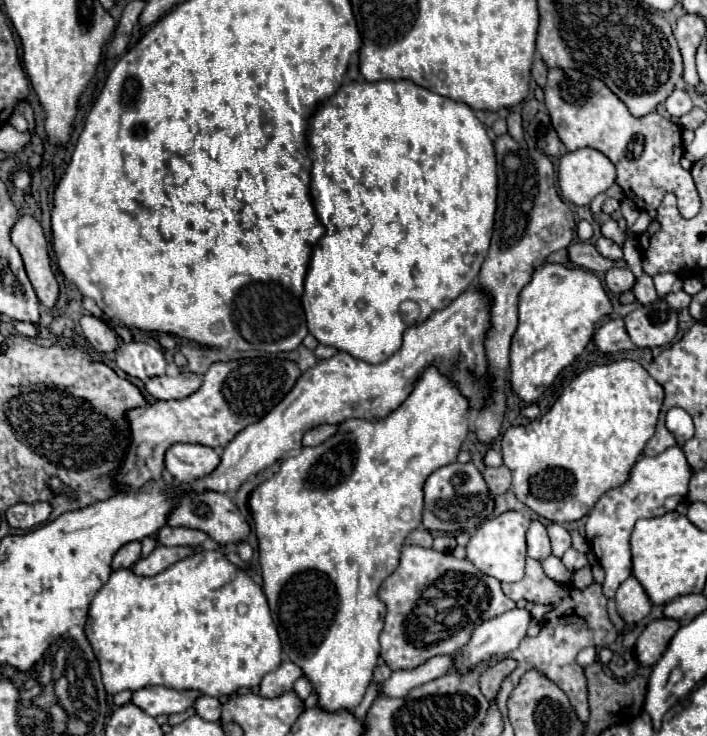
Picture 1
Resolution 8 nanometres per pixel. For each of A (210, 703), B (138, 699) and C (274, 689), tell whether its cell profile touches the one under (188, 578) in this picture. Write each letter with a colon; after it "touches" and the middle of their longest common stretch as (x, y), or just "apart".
A: touches (209, 695)
B: touches (167, 687)
C: touches (270, 671)

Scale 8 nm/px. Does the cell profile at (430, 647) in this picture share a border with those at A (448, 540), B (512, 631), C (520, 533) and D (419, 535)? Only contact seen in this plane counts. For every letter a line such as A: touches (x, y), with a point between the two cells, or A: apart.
A: touches (440, 551)
B: touches (480, 624)
C: touches (483, 571)
D: touches (418, 545)

